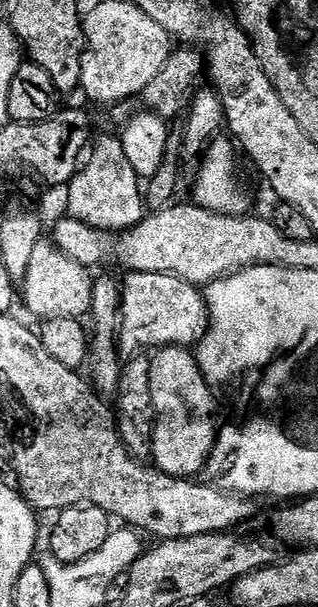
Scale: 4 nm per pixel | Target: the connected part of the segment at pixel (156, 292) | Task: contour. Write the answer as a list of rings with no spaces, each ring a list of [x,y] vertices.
[[[133,273],[122,281],[118,341],[121,346],[137,345],[157,351],[165,346],[192,347],[208,328],[208,302],[205,294],[188,281],[174,275]]]

